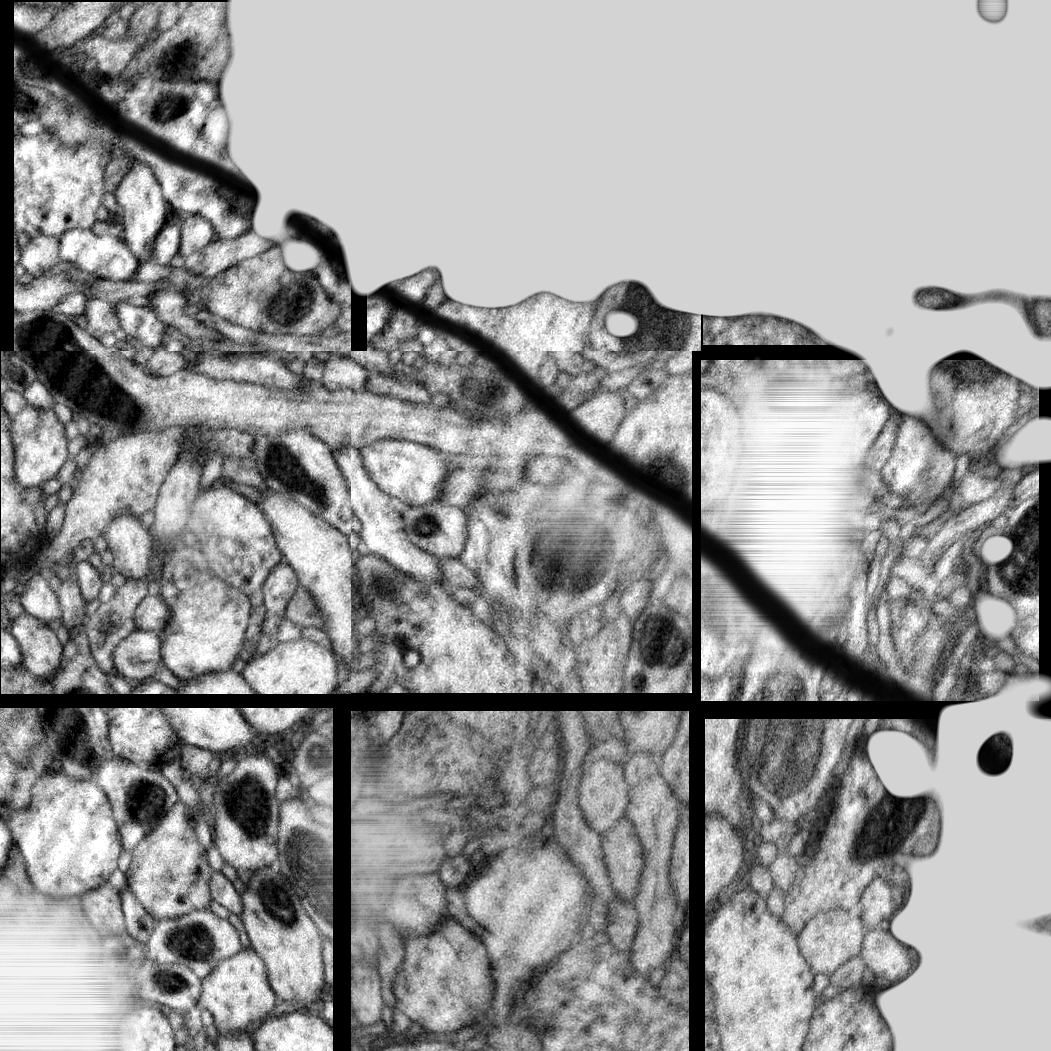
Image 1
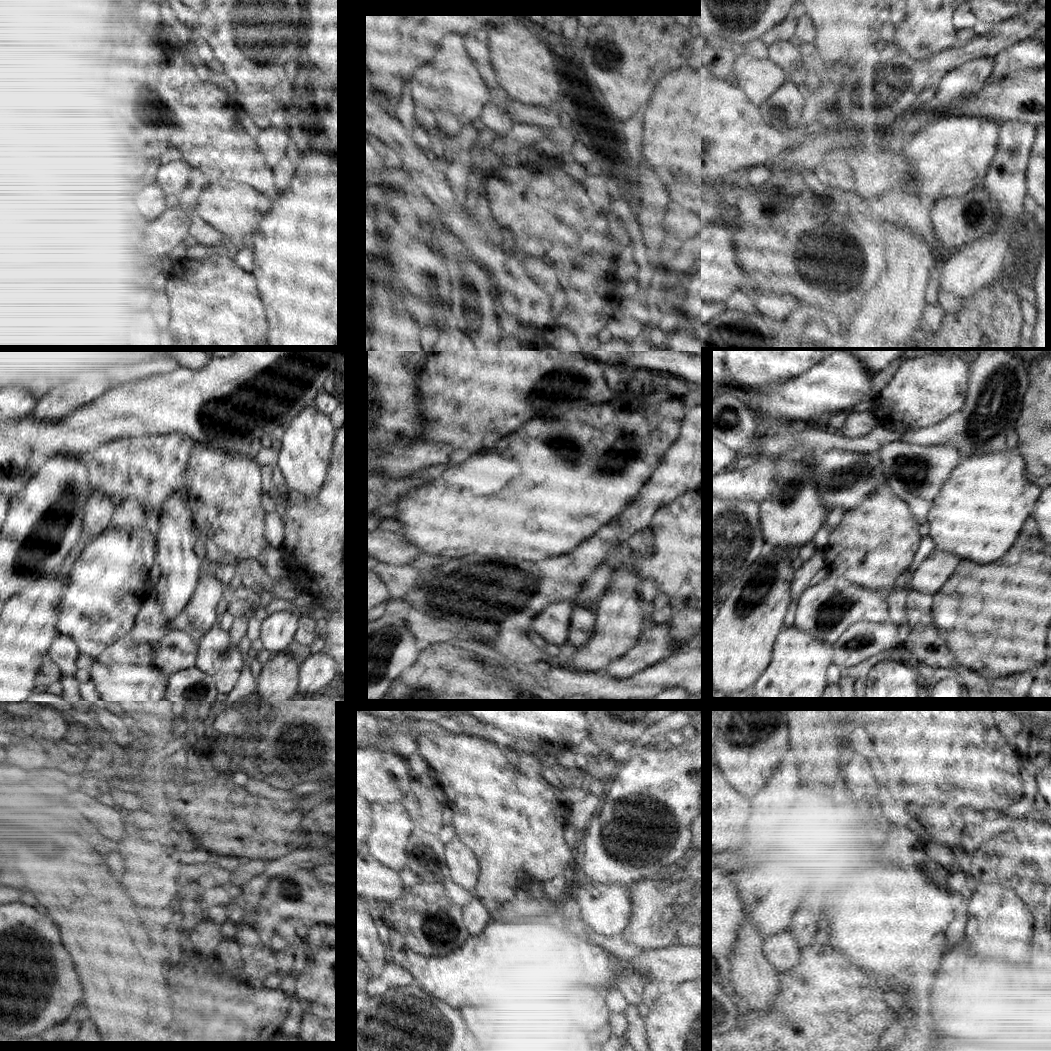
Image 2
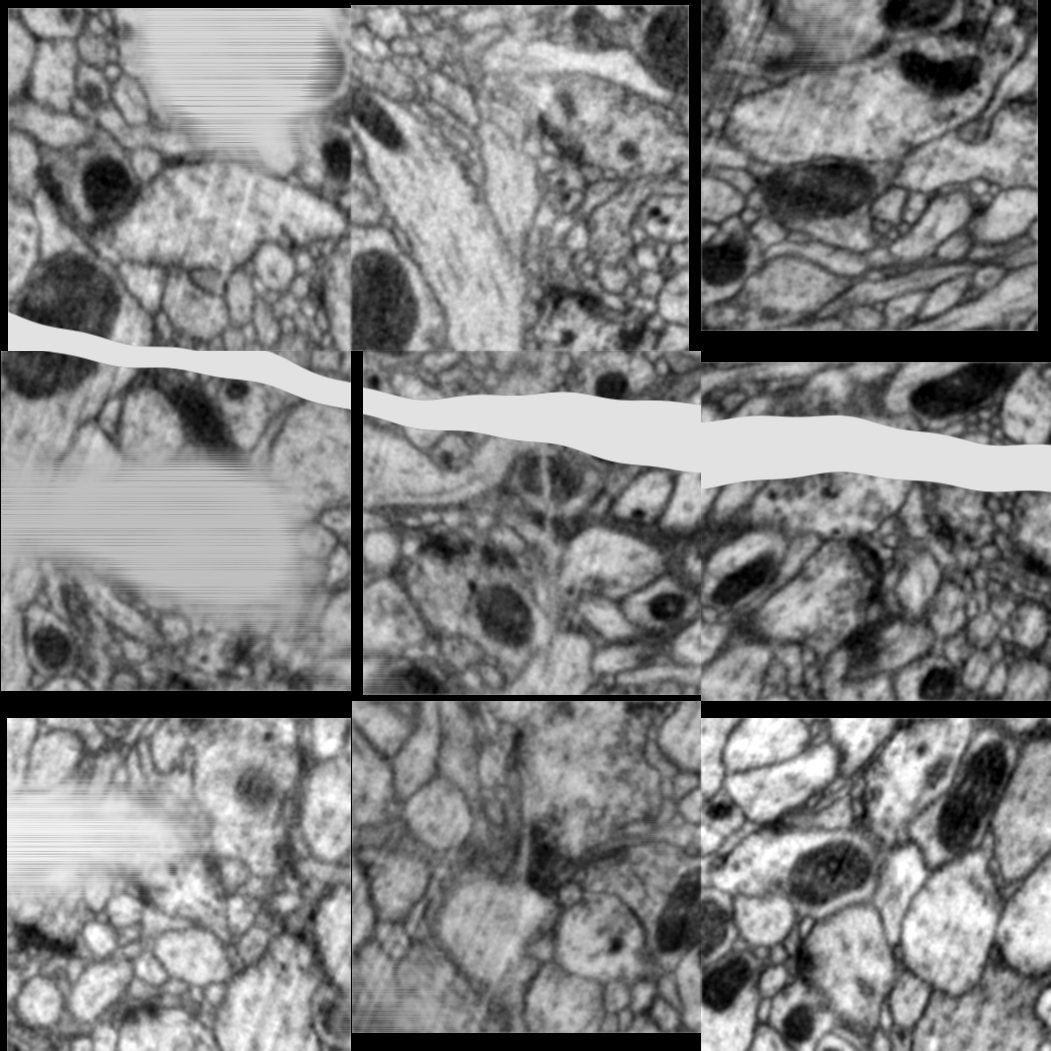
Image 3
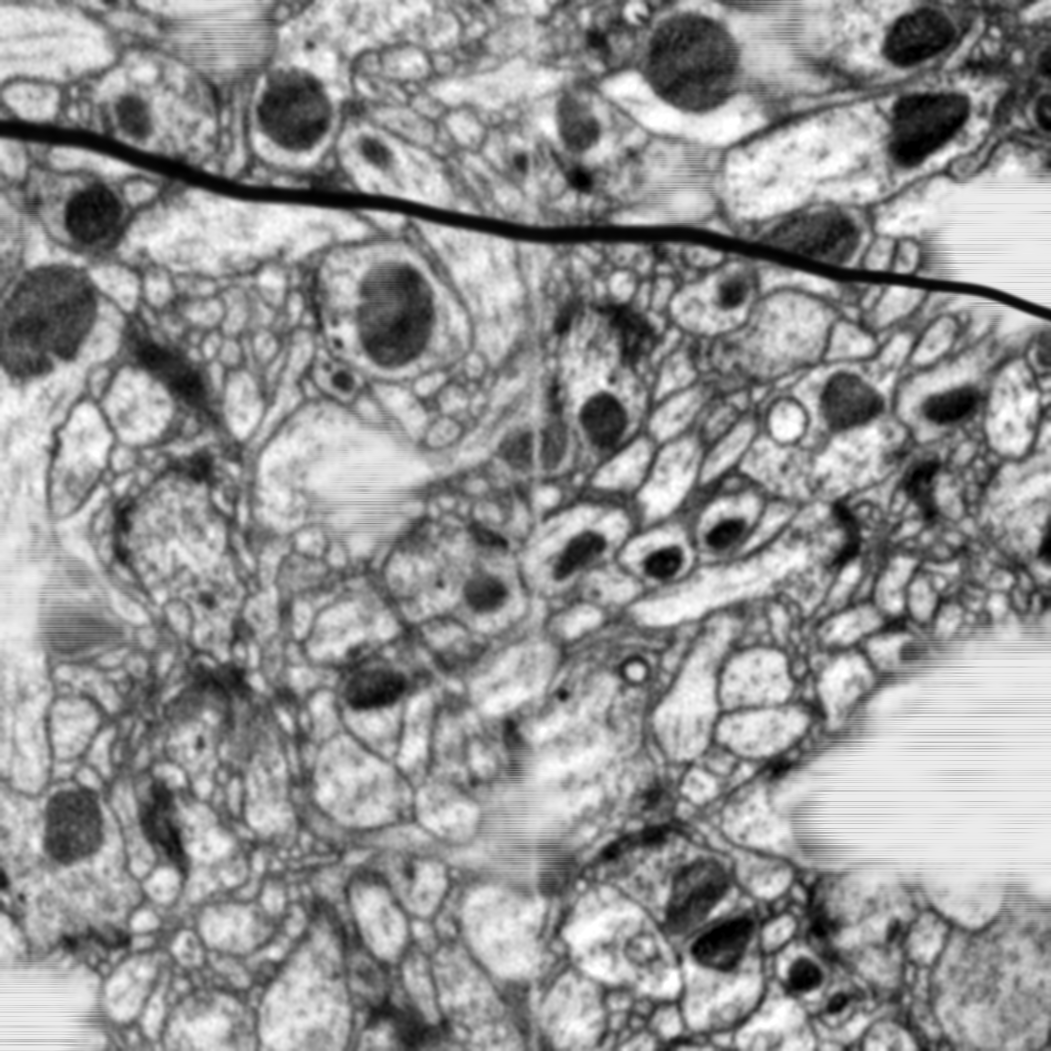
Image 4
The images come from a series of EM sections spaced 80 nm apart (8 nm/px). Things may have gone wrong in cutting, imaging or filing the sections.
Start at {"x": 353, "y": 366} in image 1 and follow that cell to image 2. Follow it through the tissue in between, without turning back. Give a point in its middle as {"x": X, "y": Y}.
{"x": 15, "y": 400}

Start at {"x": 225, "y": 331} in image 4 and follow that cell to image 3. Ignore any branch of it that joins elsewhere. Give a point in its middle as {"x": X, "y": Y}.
{"x": 239, "y": 295}

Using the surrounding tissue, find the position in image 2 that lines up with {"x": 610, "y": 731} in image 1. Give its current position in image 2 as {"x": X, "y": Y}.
{"x": 808, "y": 764}

